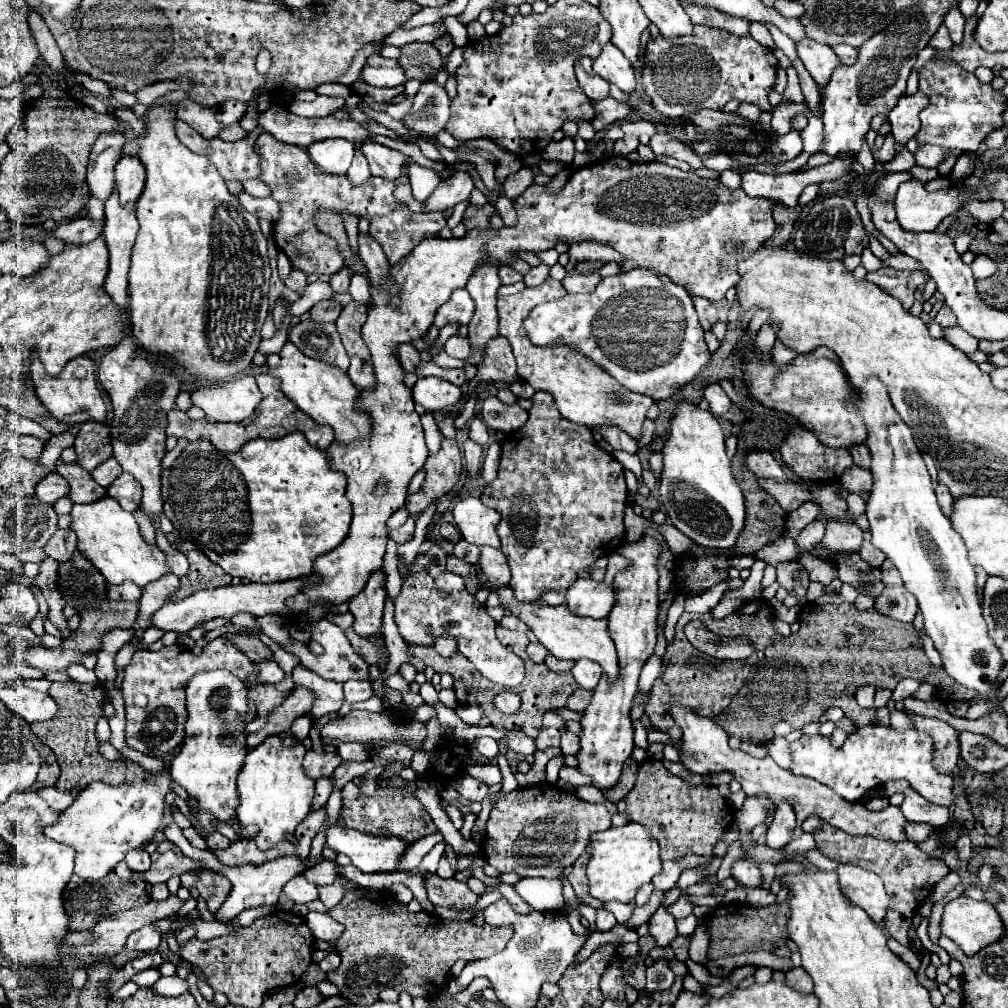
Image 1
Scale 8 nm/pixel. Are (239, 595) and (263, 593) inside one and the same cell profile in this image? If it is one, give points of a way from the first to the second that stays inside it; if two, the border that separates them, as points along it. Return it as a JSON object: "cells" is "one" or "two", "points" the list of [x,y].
{"cells":"one","points":[[251,593]]}

